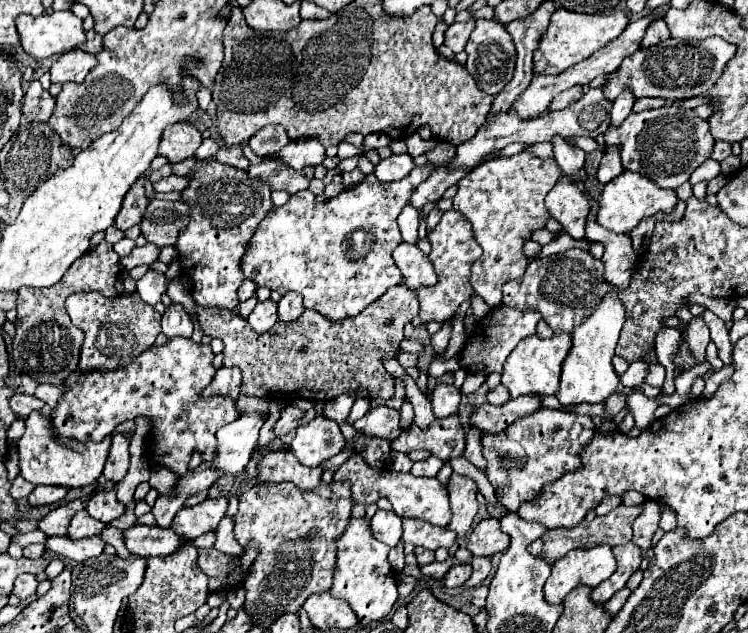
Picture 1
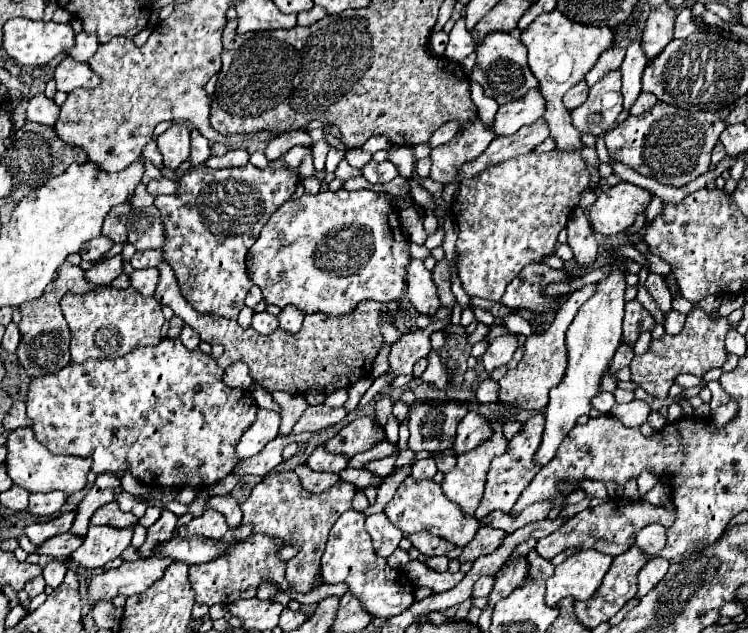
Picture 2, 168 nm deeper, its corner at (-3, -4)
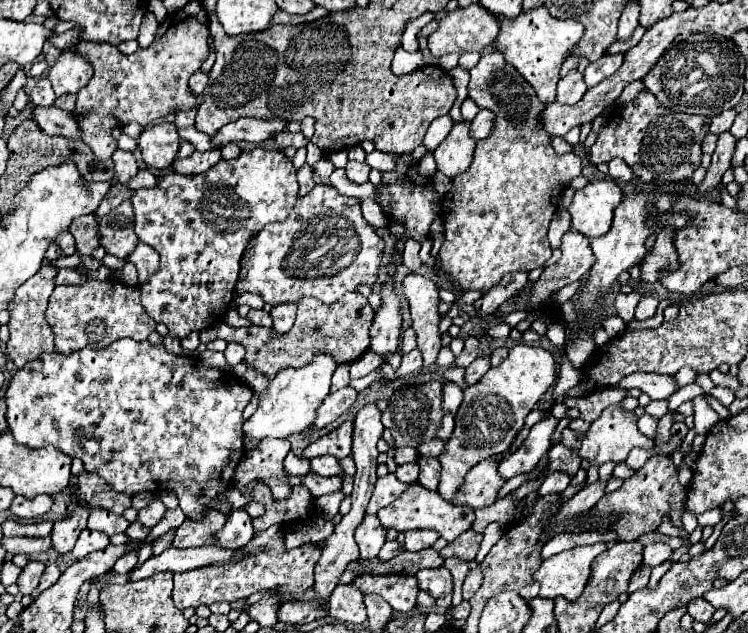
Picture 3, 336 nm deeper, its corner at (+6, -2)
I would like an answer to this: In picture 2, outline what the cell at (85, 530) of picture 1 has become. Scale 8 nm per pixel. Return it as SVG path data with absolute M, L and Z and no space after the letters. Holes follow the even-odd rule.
M67 532L67 534L59 534L59 536L53 536L51 540L47 540L39 548L39 554L49 554L59 560L67 560L69 554L73 550L77 550L81 544L83 544L83 536L75 536L75 534Z

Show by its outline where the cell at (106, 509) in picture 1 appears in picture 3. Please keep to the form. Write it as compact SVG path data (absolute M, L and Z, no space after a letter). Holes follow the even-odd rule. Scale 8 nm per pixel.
M90 510L90 518L88 518L88 528L90 530L98 530L98 532L104 532L108 536L112 534L118 534L118 532L124 532L128 528L128 520L124 516L118 516L118 514L112 514L108 510Z

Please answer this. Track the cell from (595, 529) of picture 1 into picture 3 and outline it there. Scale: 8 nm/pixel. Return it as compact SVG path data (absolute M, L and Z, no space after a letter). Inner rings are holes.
M658 454L650 458L632 478L624 480L622 488L616 492L606 494L598 504L598 512L612 514L614 510L624 512L624 516L612 526L612 530L620 536L620 540L636 540L646 532L658 530L662 520L672 514L674 510L684 510L686 506L686 490L678 481L678 469L674 466L671 457L666 454Z

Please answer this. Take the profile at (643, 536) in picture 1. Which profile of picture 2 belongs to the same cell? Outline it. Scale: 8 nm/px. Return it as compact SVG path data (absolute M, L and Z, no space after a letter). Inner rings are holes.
M649 524L637 534L635 546L641 548L647 554L647 558L655 558L663 550L665 540L667 540L667 530L659 524Z

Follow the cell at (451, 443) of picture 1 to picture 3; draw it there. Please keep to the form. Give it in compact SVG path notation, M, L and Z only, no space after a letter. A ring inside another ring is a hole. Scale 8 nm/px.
M438 380L402 386L388 398L388 408L382 412L382 424L392 432L396 448L404 446L416 448L422 442L432 440L440 422L442 422L442 384Z

